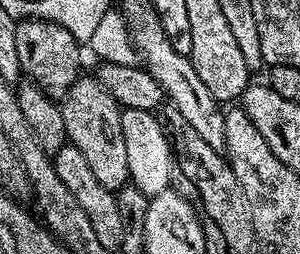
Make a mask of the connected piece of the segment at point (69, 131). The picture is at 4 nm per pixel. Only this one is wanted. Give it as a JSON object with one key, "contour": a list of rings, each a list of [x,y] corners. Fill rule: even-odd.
{"contour":[[[83,74],[68,89],[66,98],[61,100],[64,129],[69,146],[80,149],[84,161],[92,168],[96,181],[104,189],[117,192],[130,183],[128,153],[124,150],[124,129],[122,128],[123,108],[112,97],[108,89],[93,74]]]}

